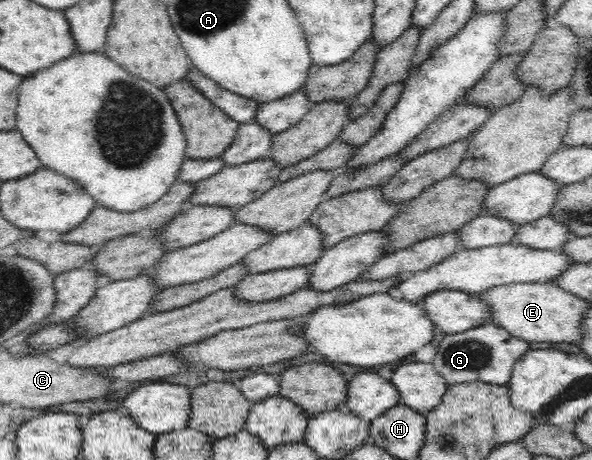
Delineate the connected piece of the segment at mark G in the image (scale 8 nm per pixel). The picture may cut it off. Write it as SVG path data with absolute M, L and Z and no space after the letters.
M490 322L476 329L446 334L439 342L433 365L436 372L439 372L449 385L470 381L507 385L514 363L518 362L528 350L530 350L528 341L516 338L504 328Z

